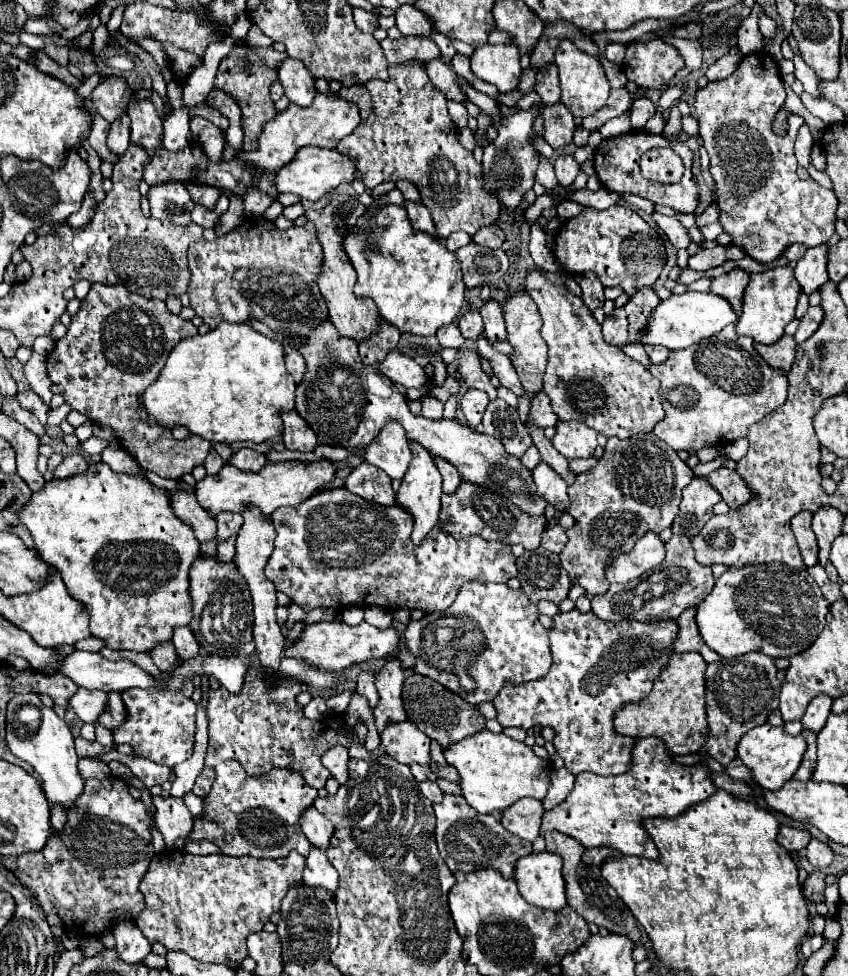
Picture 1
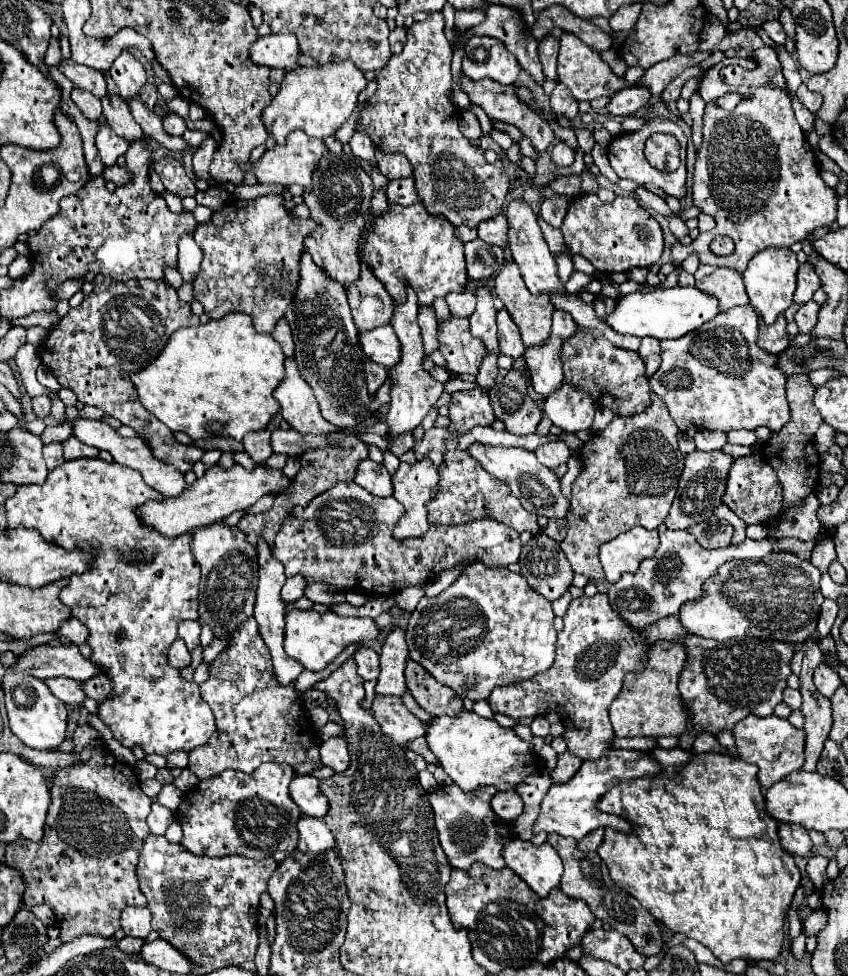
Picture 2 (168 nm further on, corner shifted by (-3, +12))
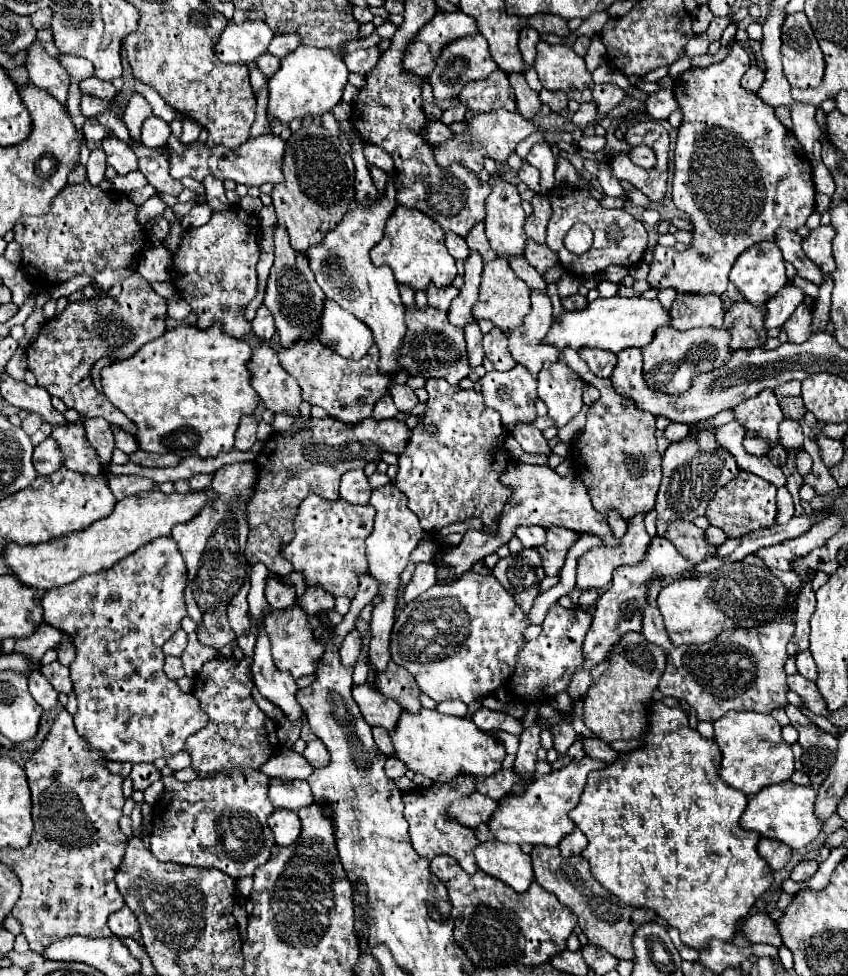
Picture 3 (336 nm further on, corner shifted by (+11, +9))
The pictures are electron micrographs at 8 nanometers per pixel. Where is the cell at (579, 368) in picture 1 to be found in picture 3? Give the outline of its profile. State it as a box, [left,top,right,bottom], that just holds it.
[485,179,525,257]

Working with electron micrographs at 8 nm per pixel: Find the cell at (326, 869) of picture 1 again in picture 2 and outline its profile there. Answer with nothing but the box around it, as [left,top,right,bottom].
[297,816,335,854]

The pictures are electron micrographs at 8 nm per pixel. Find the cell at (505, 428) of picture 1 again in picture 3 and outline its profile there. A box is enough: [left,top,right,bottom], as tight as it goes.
[481,365,537,429]

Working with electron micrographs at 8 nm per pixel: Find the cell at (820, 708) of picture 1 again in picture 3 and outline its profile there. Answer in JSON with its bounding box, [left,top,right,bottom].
[797,649,817,679]

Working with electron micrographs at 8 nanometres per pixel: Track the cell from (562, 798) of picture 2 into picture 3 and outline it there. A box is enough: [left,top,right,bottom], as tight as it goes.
[487,757,605,847]

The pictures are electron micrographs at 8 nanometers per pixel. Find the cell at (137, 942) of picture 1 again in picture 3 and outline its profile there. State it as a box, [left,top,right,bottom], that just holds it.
[109,907,139,937]

